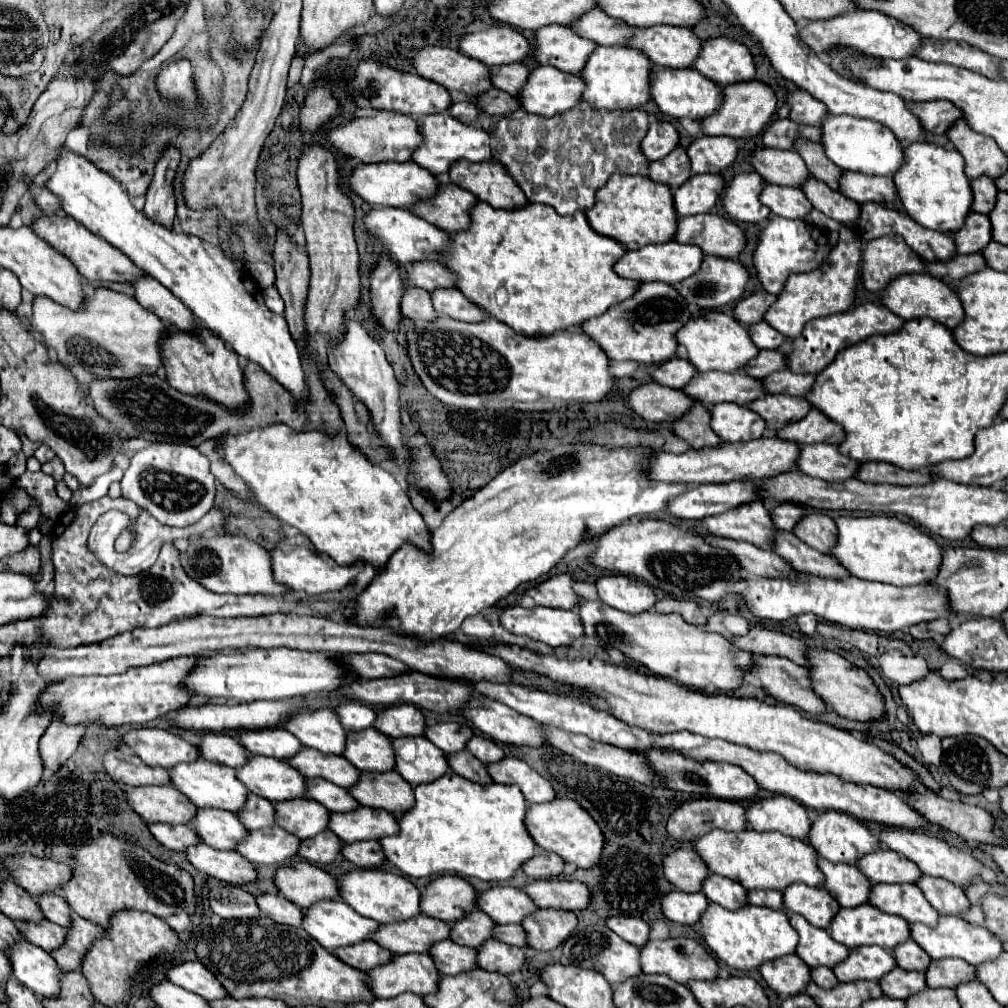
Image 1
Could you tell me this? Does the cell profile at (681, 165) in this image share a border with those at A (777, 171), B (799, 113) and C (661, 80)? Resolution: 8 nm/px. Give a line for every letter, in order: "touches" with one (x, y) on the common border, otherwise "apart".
A: apart
B: apart
C: apart

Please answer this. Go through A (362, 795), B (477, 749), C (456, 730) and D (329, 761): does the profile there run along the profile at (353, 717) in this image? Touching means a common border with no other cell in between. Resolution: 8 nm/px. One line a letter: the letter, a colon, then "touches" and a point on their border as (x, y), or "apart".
A: apart
B: apart
C: apart
D: apart

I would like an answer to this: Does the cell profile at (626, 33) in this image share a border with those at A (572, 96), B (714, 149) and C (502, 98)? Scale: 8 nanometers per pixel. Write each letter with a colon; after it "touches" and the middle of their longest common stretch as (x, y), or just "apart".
A: apart
B: apart
C: apart

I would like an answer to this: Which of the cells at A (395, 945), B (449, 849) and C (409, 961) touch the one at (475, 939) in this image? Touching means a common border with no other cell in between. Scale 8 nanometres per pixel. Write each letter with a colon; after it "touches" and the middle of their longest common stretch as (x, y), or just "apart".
A: touches (451, 932)
B: apart
C: apart

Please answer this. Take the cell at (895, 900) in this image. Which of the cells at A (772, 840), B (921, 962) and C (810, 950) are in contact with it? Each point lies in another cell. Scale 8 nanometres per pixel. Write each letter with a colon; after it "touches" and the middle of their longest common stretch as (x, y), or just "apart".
A: apart
B: apart
C: apart

